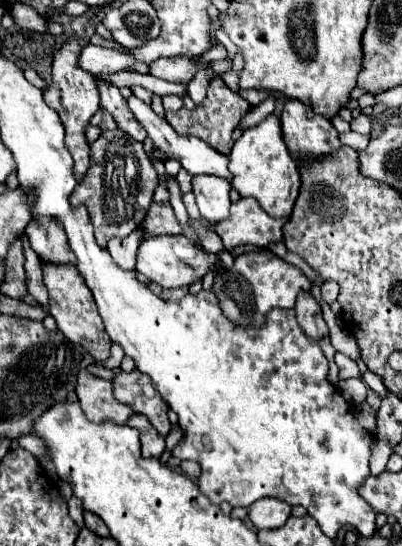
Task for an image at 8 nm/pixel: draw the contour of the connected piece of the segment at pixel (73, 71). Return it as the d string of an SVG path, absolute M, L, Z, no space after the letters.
M75 33L71 37L67 37L65 45L61 49L57 49L55 57L53 57L53 83L43 91L47 105L57 109L57 113L59 113L63 125L65 125L65 133L67 133L65 143L67 143L67 149L71 151L71 155L73 155L77 179L81 179L83 173L89 169L89 145L87 145L87 139L85 139L85 127L87 127L89 119L99 109L99 91L97 91L97 85L95 85L95 77L79 67L81 49L83 47L79 45Z

